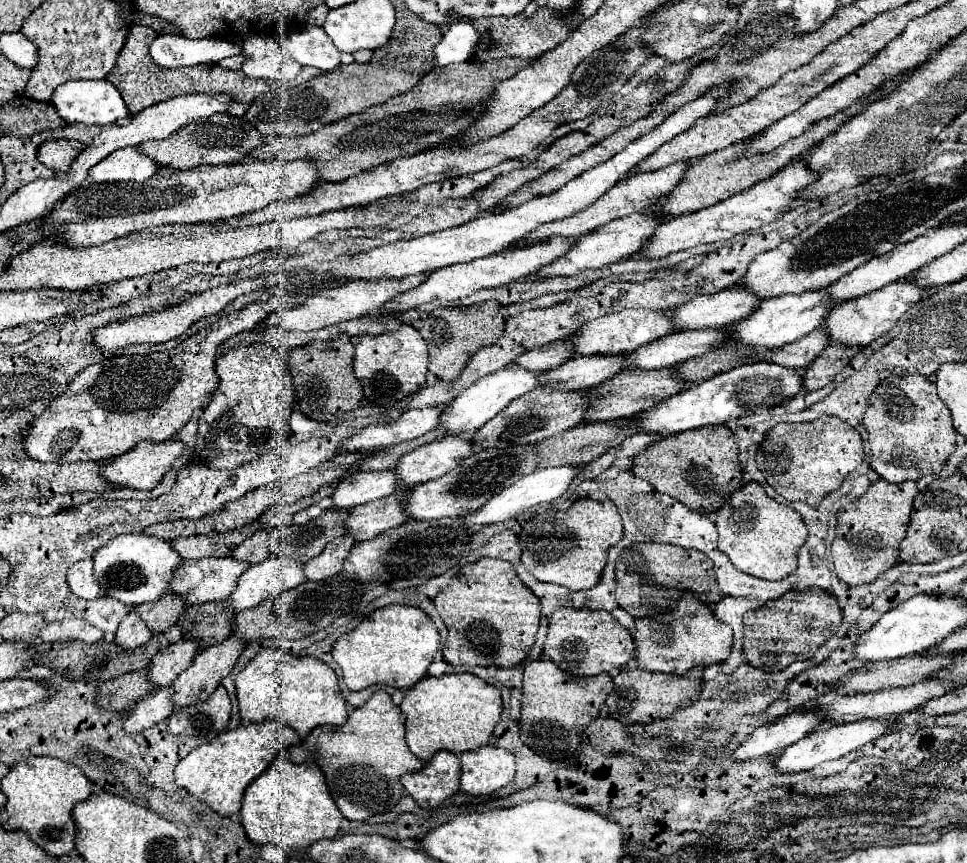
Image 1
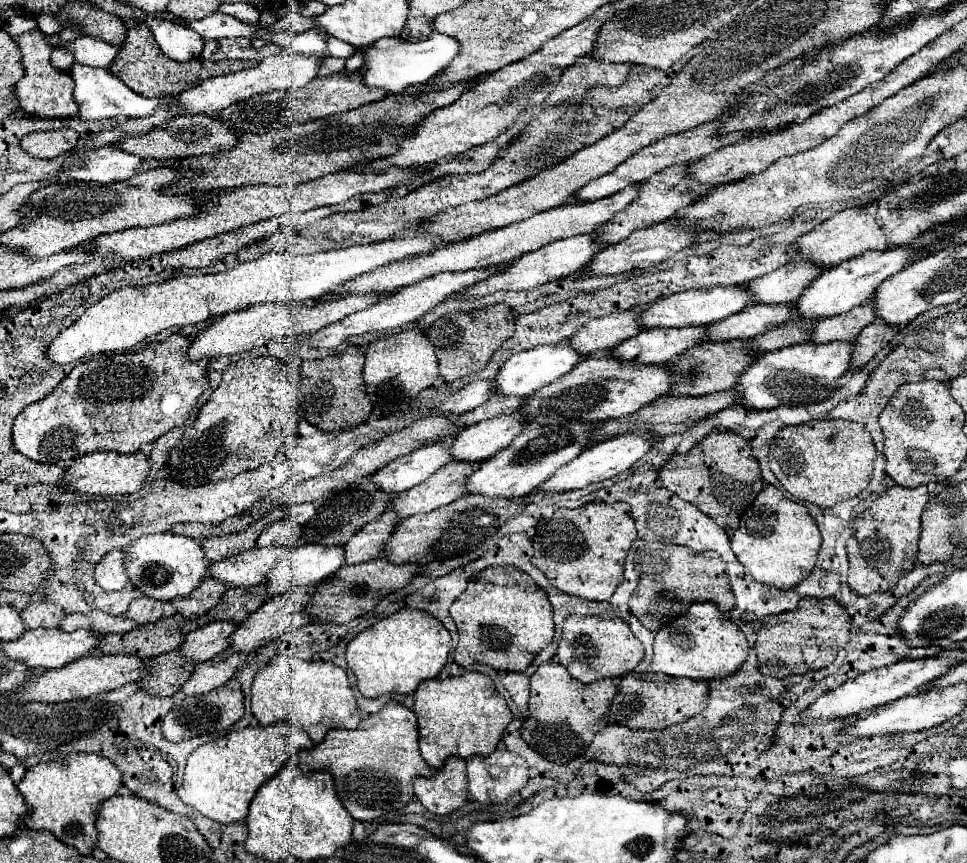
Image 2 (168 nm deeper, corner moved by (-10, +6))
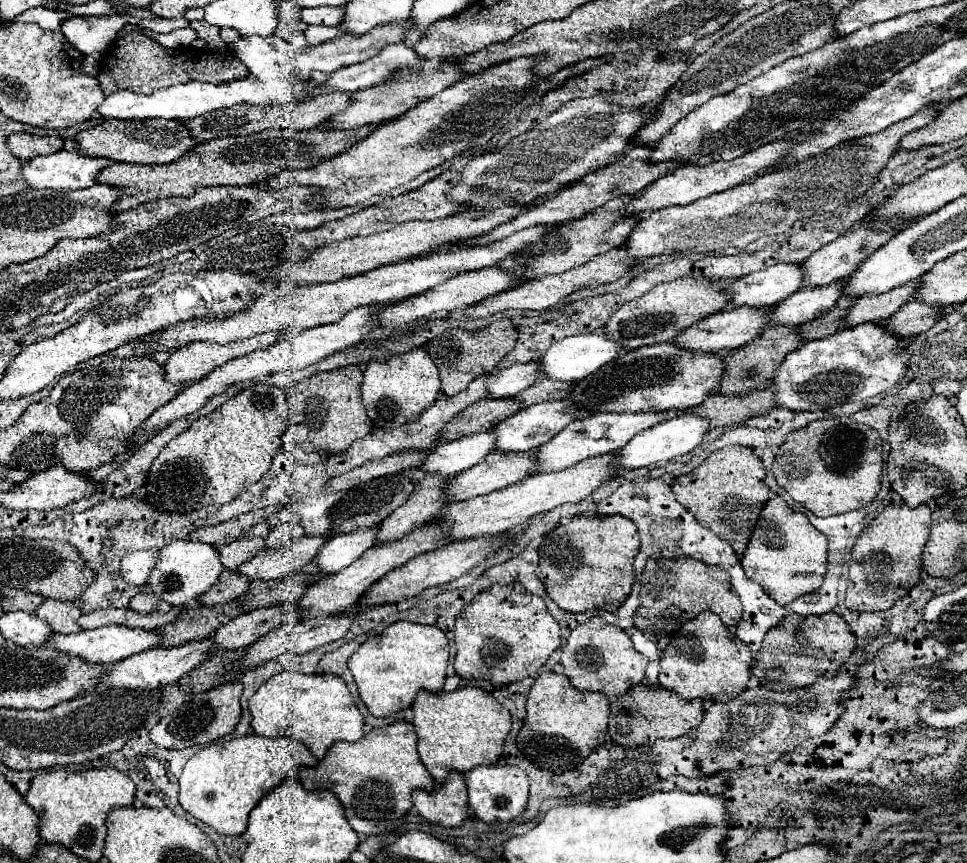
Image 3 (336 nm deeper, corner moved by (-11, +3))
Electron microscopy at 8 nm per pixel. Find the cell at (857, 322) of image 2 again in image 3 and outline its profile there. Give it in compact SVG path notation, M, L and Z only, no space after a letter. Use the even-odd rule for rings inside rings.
M906 283L904 287L896 287L896 291L886 291L884 295L864 295L850 305L844 327L856 327L862 323L884 323L894 311L898 311L904 303L910 301L916 283Z

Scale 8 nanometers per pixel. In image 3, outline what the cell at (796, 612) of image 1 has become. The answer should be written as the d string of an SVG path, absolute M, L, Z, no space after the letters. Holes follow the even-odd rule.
M792 613L776 629L770 629L766 633L752 671L760 679L760 685L774 691L788 691L802 685L806 687L820 675L834 677L854 649L856 637L840 615L822 613L800 617Z

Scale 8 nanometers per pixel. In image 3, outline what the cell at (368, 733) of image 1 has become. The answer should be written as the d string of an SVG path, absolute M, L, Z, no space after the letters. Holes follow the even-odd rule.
M394 721L386 727L372 729L360 741L334 743L316 767L300 767L298 779L306 789L332 791L346 811L352 829L364 835L376 835L390 829L412 807L414 789L434 789L434 779L416 751L418 735L408 721Z

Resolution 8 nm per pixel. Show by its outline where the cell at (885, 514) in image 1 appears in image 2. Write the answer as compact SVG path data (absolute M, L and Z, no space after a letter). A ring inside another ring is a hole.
M927 486L887 488L861 516L853 522L853 534L847 542L849 552L849 588L859 596L895 588L899 576L909 574L917 564L917 542L921 534L921 514L927 506Z

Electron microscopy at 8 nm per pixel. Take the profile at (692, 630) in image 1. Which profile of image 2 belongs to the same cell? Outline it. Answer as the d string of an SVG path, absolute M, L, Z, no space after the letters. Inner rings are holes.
M711 602L691 604L689 612L663 626L655 634L655 654L653 654L653 672L691 678L691 680L709 680L725 678L735 674L741 664L747 660L749 644L745 634L735 626L733 620L727 620L719 608Z

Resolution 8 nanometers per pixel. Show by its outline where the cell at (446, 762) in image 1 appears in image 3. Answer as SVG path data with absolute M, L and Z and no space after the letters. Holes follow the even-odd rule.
M452 771L448 779L432 791L416 789L412 799L418 815L444 827L460 825L470 813L468 797L464 791L464 777L460 771Z

